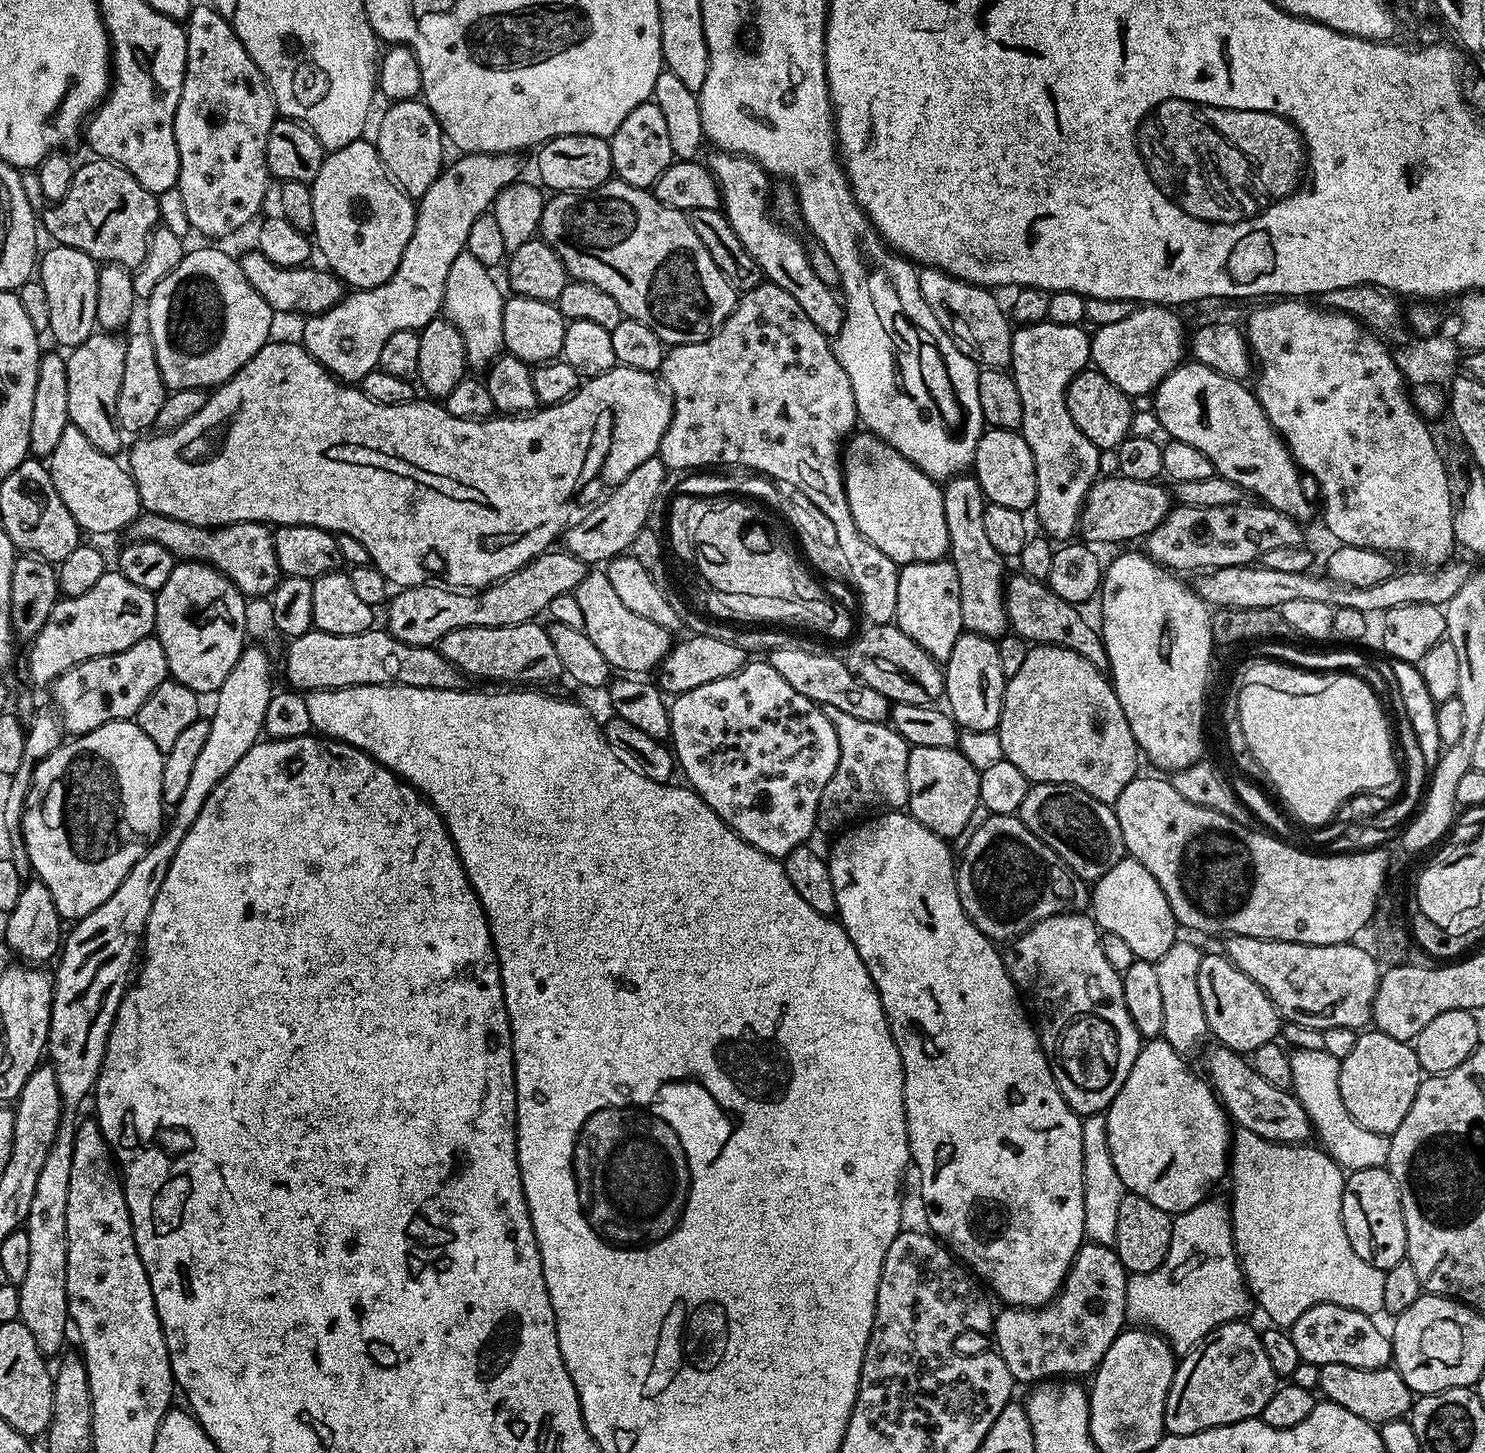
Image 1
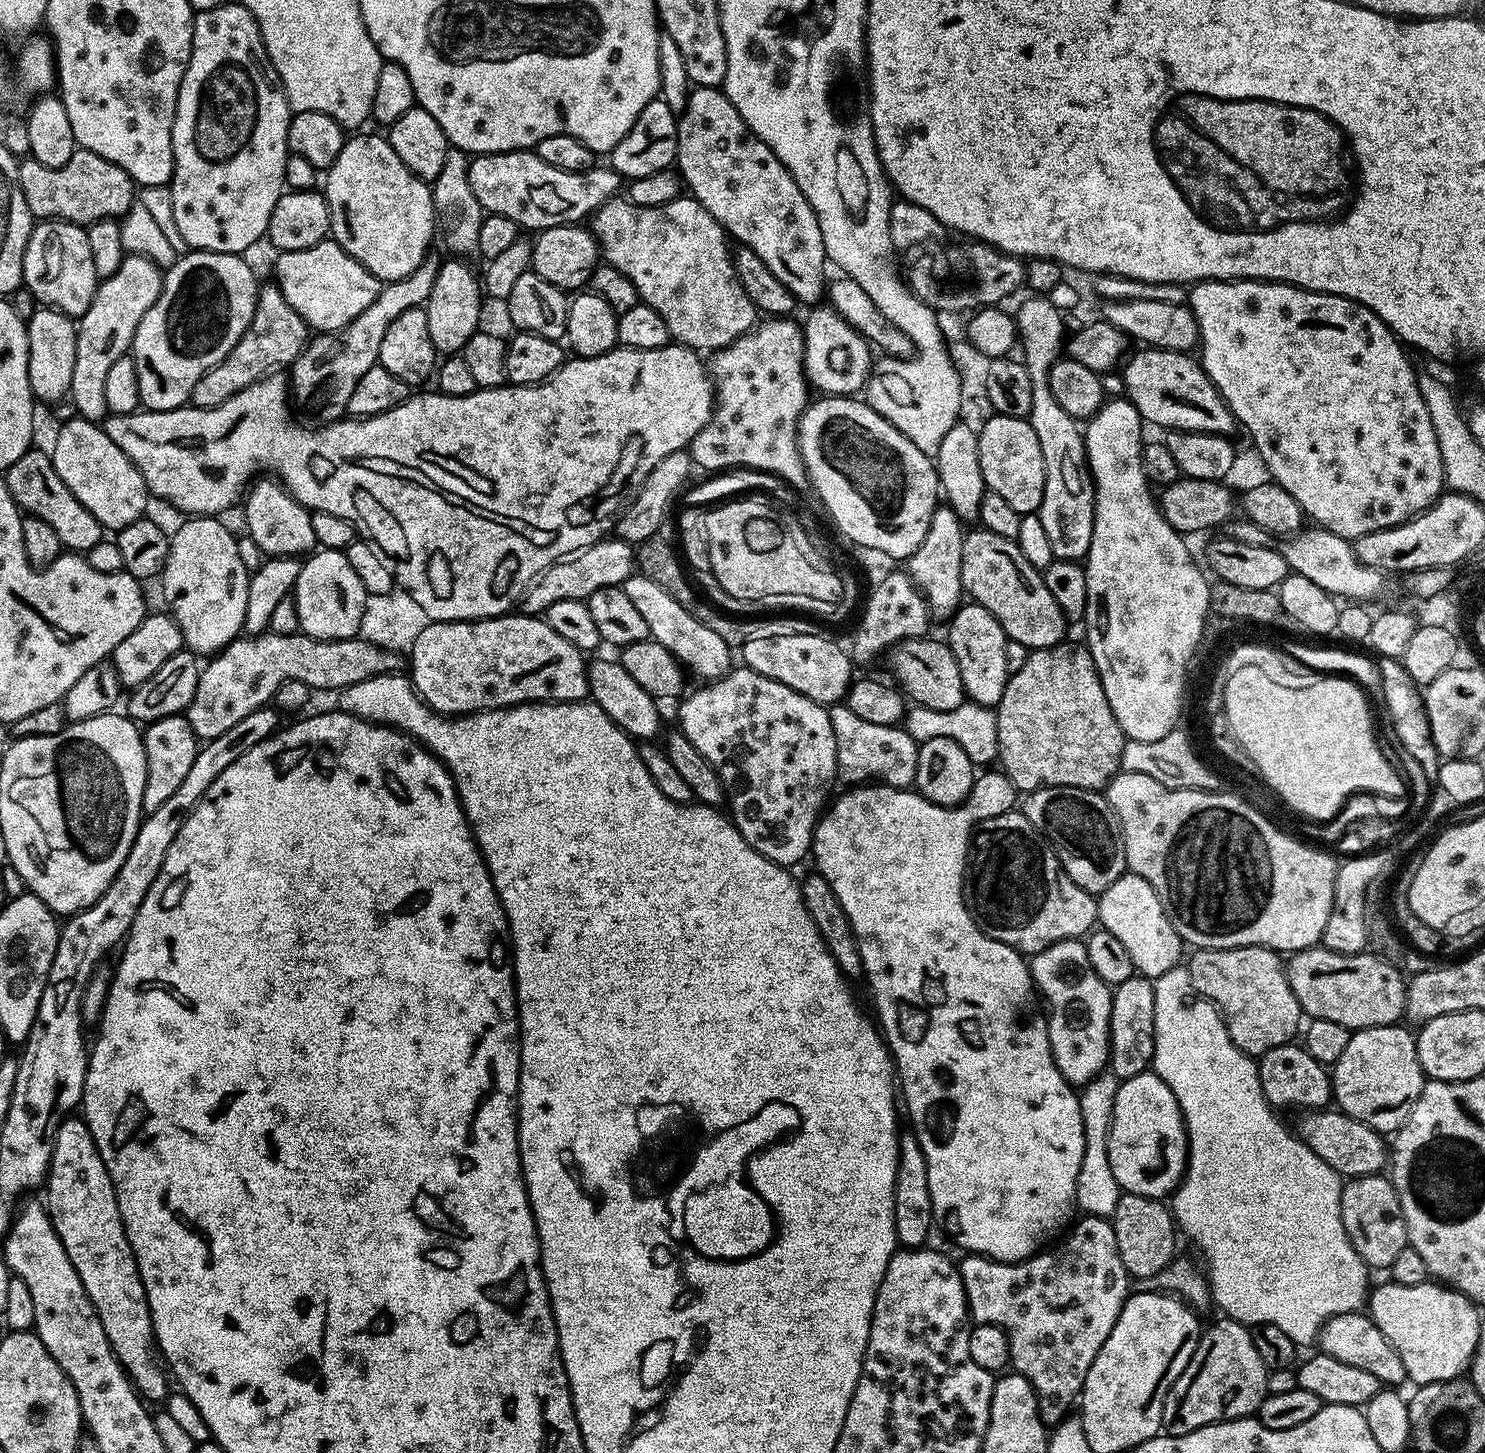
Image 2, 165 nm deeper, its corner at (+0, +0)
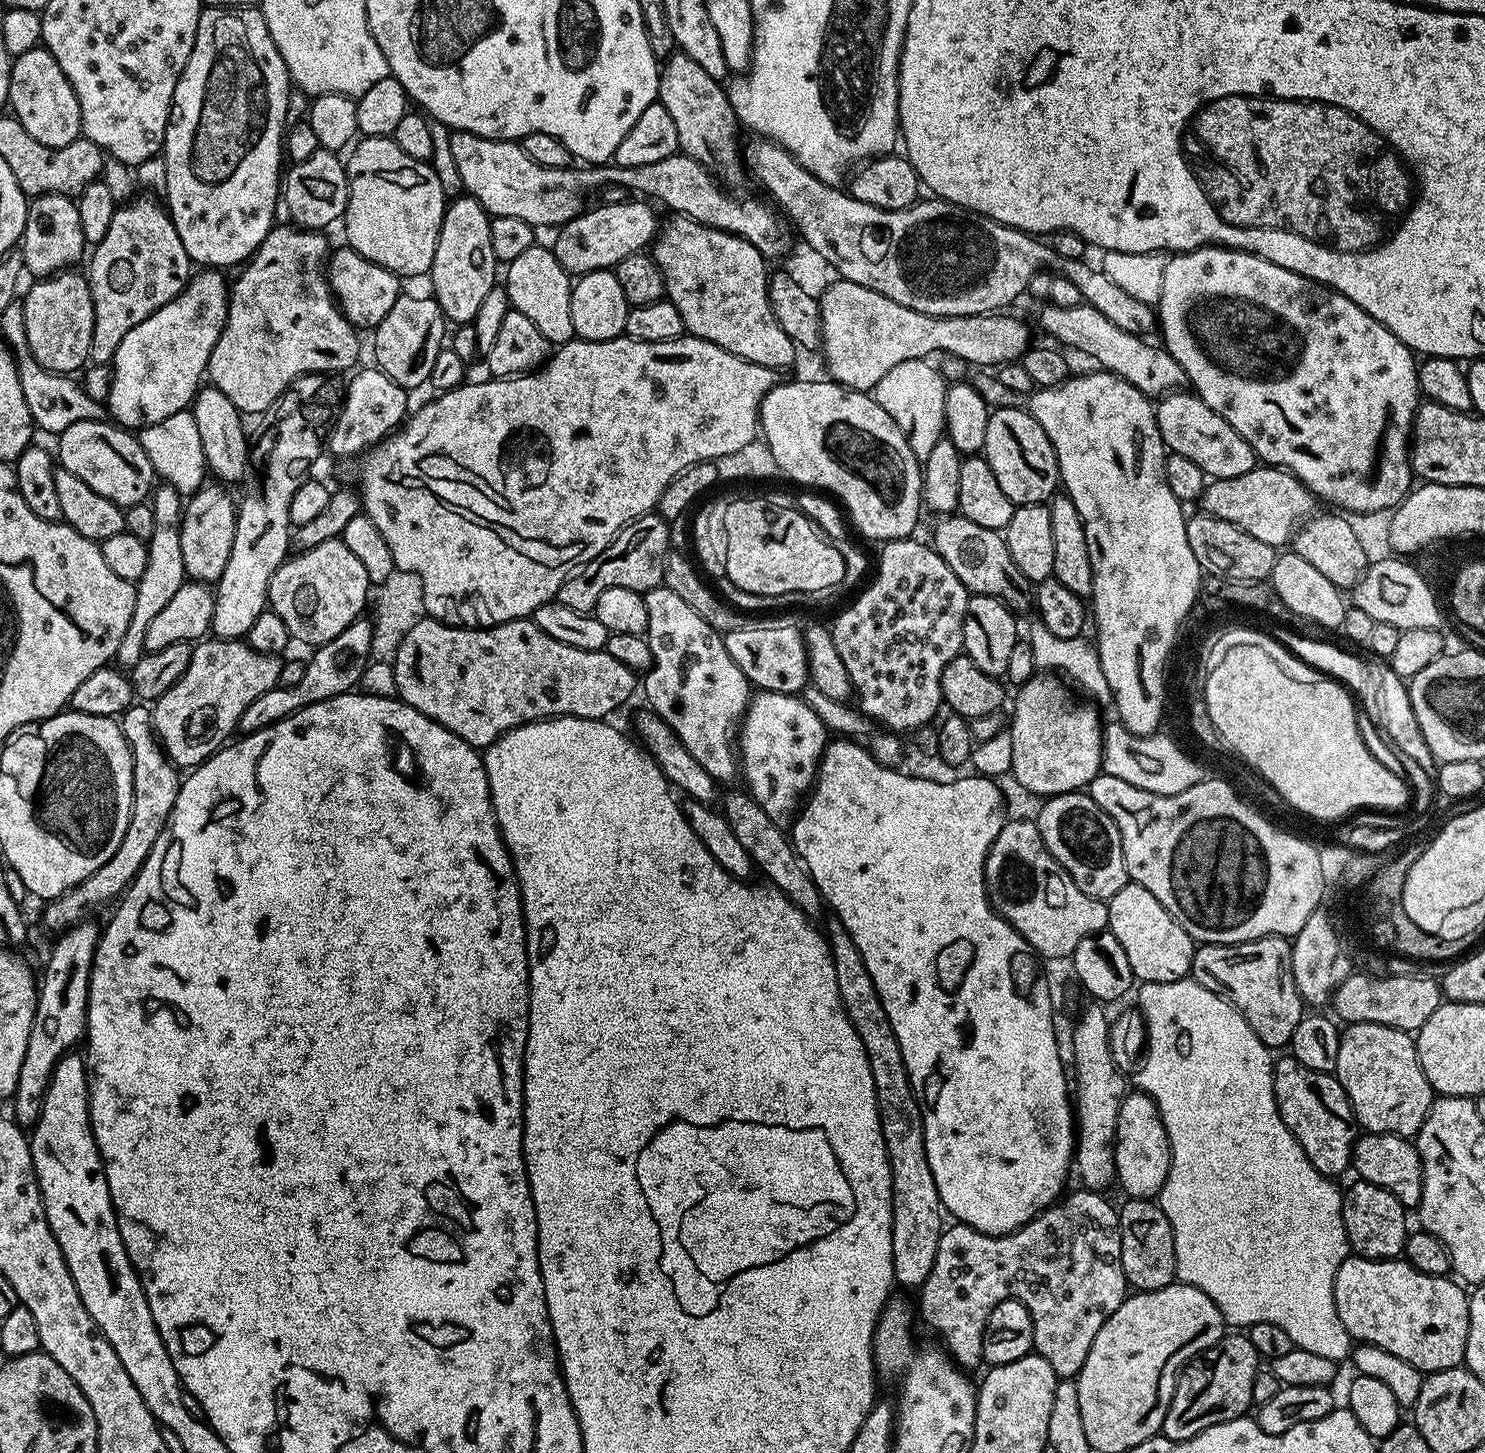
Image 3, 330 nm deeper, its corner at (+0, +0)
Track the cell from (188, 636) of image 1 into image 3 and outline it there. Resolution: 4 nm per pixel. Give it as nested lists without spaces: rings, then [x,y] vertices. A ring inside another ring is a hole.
[[[208,482],[187,497],[180,533],[182,562],[186,562],[189,581],[215,582],[219,580],[222,570],[226,570],[226,562],[230,558],[230,546],[234,542],[237,505],[223,490],[225,491],[219,483]]]

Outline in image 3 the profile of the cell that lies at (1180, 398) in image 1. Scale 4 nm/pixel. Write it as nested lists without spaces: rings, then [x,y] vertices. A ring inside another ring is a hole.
[[[1048,302],[1043,305],[1040,312],[1040,324],[1053,336],[1057,345],[1065,349],[1073,348],[1092,360],[1097,360],[1099,367],[1106,372],[1112,372],[1115,376],[1121,376],[1126,382],[1133,384],[1143,396],[1159,398],[1169,392],[1183,389],[1186,377],[1182,366],[1163,346],[1155,348],[1142,336],[1135,336],[1126,330],[1118,330],[1110,318],[1098,314],[1089,304],[1081,302],[1078,306],[1063,308],[1057,304]]]

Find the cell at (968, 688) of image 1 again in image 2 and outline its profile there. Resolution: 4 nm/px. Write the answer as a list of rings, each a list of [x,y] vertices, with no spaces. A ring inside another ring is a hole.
[[[961,603],[950,617],[952,625],[948,628],[946,643],[951,648],[954,658],[958,658],[958,670],[962,670],[964,695],[973,704],[981,704],[995,709],[1006,690],[1008,671],[1006,670],[1006,642],[1002,626],[981,604]]]

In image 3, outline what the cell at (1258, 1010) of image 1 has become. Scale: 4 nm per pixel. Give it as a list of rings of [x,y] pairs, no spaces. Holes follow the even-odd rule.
[[[1263,936],[1257,940],[1250,942],[1242,942],[1241,944],[1202,944],[1193,951],[1192,954],[1192,971],[1190,973],[1191,979],[1195,980],[1197,984],[1202,985],[1206,990],[1210,990],[1214,994],[1218,994],[1224,1000],[1227,1000],[1233,1008],[1237,1008],[1241,1014],[1246,1018],[1246,1022],[1250,1022],[1250,1026],[1254,1030],[1254,1034],[1258,1034],[1258,1038],[1262,1038],[1262,1042],[1268,1048],[1279,1050],[1280,1047],[1291,1045],[1292,1035],[1294,1030],[1298,1030],[1298,1022],[1306,1015],[1306,1005],[1300,999],[1300,991],[1294,982],[1294,974],[1292,973],[1292,945],[1285,937],[1282,936]]]

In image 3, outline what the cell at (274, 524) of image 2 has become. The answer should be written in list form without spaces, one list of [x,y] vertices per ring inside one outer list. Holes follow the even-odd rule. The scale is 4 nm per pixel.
[[[211,386],[201,387],[196,394],[196,399],[190,405],[190,411],[194,418],[194,426],[198,426],[198,438],[202,442],[202,454],[209,473],[212,472],[217,481],[225,485],[236,484],[250,468],[250,436],[244,433],[245,417],[222,394],[222,390]],[[225,480],[225,481],[224,481]],[[228,483],[228,484],[227,484]]]

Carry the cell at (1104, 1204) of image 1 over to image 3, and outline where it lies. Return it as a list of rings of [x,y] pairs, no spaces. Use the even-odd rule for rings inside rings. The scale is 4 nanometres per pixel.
[[[1088,1002],[1080,1012],[1080,1021],[1072,1032],[1072,1060],[1076,1063],[1074,1076],[1074,1172],[1080,1175],[1085,1189],[1103,1193],[1104,1188],[1116,1180],[1116,1131],[1118,1110],[1126,1095],[1125,1073],[1114,1062],[1111,1052],[1110,1016],[1103,1012],[1101,1005]]]

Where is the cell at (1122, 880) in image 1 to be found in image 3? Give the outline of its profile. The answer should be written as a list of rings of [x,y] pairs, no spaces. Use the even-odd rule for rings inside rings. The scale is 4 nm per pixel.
[[[1129,882],[1107,901],[1107,905],[1108,928],[1114,938],[1122,942],[1122,950],[1126,950],[1126,959],[1130,961],[1130,970],[1137,981],[1165,984],[1185,979],[1191,973],[1194,941],[1150,890]]]

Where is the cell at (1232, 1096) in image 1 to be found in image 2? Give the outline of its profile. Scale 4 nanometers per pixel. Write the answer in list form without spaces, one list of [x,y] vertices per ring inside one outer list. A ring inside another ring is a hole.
[[[1308,1110],[1301,1115],[1304,1117],[1294,1124],[1294,1131],[1300,1141],[1310,1146],[1310,1150],[1314,1150],[1314,1154],[1318,1154],[1318,1158],[1322,1158],[1322,1162],[1326,1162],[1326,1166],[1333,1168],[1342,1178],[1383,1173],[1390,1160],[1385,1137],[1342,1111],[1328,1111]]]

